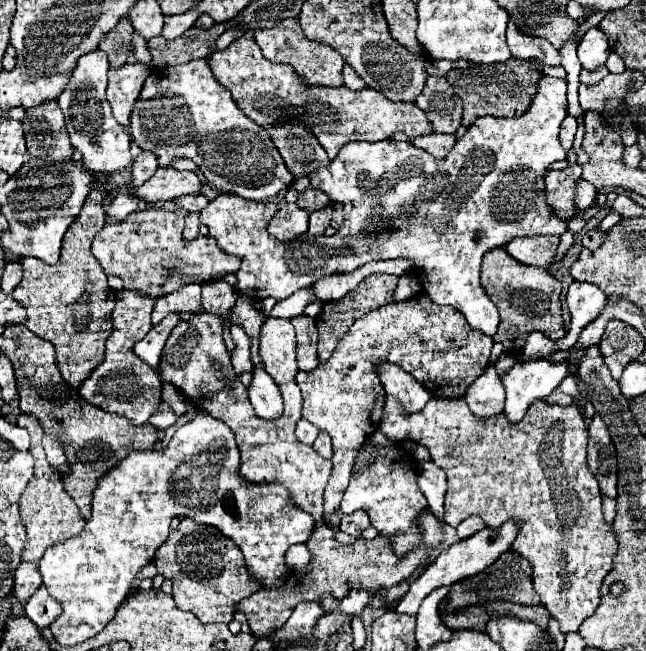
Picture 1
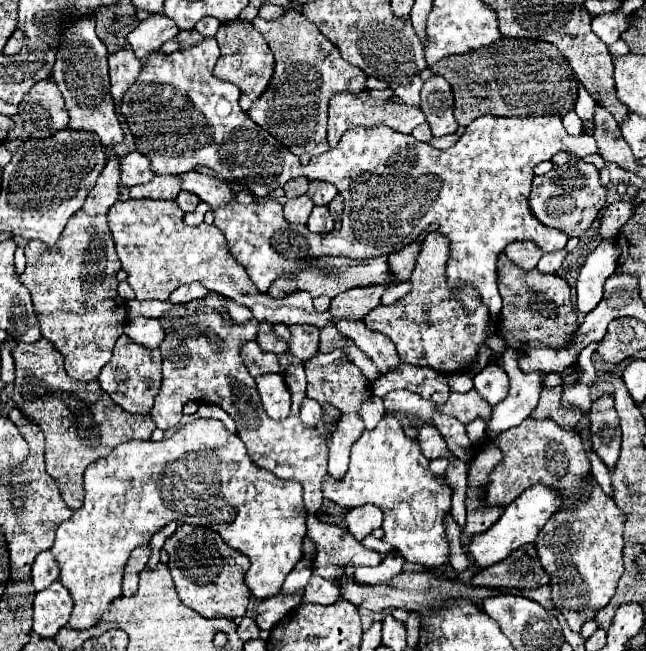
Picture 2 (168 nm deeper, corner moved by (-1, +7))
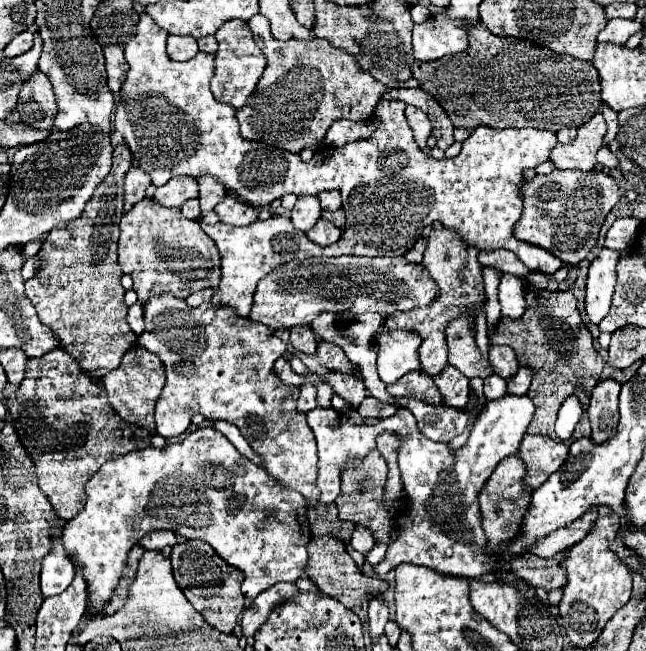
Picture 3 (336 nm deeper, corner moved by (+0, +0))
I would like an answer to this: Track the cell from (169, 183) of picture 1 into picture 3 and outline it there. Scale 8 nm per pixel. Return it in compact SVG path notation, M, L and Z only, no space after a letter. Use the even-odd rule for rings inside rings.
M227 195L217 207L215 207L219 219L223 223L229 223L229 225L235 225L235 227L245 227L245 225L251 225L253 221L257 221L259 217L259 209L243 203L243 201L237 201L233 199L231 195Z

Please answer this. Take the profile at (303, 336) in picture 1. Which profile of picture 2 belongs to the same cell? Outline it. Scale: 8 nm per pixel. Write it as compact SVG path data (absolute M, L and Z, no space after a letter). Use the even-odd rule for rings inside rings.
M298 324L298 326L290 326L290 332L292 332L292 340L290 340L288 352L294 358L306 362L314 354L318 354L318 336L320 336L318 328Z

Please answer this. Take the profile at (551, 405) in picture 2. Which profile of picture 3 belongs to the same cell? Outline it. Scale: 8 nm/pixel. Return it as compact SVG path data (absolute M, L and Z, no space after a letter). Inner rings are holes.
M531 289L525 299L527 299L525 315L517 321L501 317L491 337L491 345L509 345L515 351L519 365L533 369L533 383L527 393L536 408L535 415L529 423L531 435L547 435L559 441L559 437L555 435L557 411L569 395L579 397L583 405L583 415L573 431L573 437L565 441L565 445L569 447L573 441L581 437L591 437L587 405L593 387L599 383L599 375L603 371L603 359L593 347L593 337L581 321L581 315L577 311L577 299L571 291L551 293L547 289L543 291Z

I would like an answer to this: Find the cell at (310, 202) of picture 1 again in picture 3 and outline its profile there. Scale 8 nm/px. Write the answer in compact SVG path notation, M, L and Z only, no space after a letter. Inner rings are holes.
M323 191L319 195L319 199L321 199L321 209L323 211L337 211L337 209L341 209L341 193L337 193L337 191Z

